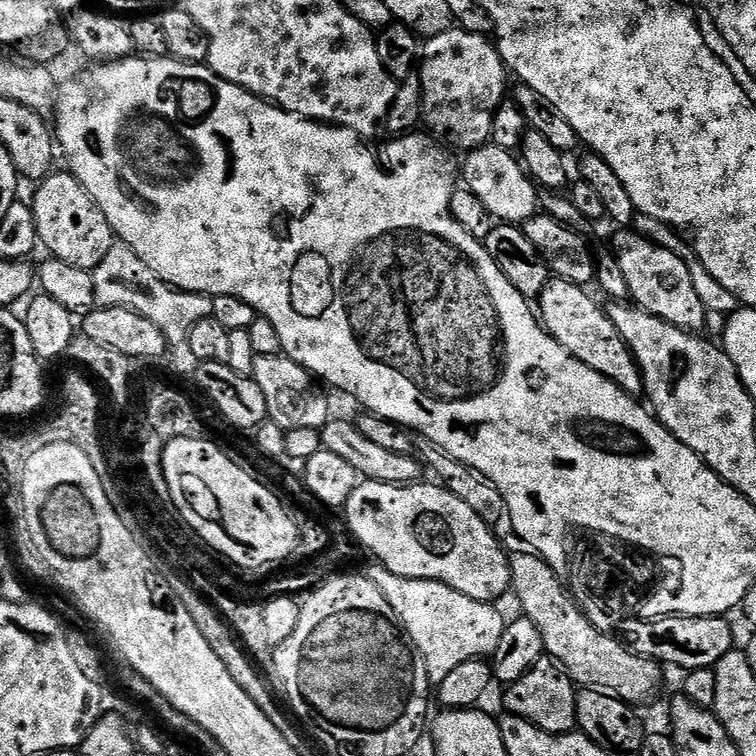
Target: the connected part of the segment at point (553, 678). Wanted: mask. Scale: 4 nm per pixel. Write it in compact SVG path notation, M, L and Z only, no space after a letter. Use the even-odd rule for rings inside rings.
M545 654L538 662L534 662L534 666L530 666L530 670L518 678L518 682L507 685L503 691L505 713L522 718L543 732L549 732L551 736L564 736L568 732L577 731L577 685L572 683L568 673L551 656Z

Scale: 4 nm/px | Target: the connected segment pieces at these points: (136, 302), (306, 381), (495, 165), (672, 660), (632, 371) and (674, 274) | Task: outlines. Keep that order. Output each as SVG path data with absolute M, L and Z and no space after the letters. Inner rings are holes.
M112 243L104 261L97 268L91 269L91 274L99 307L125 308L142 314L142 318L150 318L150 322L162 330L169 345L187 345L190 330L194 330L198 322L211 317L213 297L203 292L181 292L179 288L170 287L125 244Z
M257 356L251 377L258 382L258 386L262 386L262 394L266 397L268 407L268 420L276 423L280 430L289 432L311 428L323 429L328 423L330 413L328 400L324 397L325 389L318 383L317 377L289 356Z
M489 142L483 148L476 148L473 152L467 153L465 160L468 161L462 164L463 183L468 191L481 199L493 218L506 224L520 226L530 217L537 215L537 185L528 175L523 163L513 153Z
M673 614L671 616L660 616L655 619L641 618L638 622L626 622L623 626L615 629L614 635L616 639L624 641L633 652L637 652L640 656L650 658L664 666L677 664L678 667L684 668L683 670L694 668L715 669L719 660L726 653L733 651L732 628L727 624L727 619L724 616L681 616Z
M559 278L549 279L547 286L538 297L538 316L542 326L560 343L578 358L578 362L586 362L590 370L598 370L606 378L610 378L622 390L631 396L639 397L644 391L644 376L632 351L626 346L622 334L614 326L603 307L592 301L592 296L581 285Z
M639 234L631 235L621 238L616 257L622 266L622 274L626 274L626 284L630 286L635 307L643 308L688 332L699 333L699 328L703 326L704 319L709 319L710 313L704 307L702 298L698 298L698 290L694 290L694 278L690 278L686 262L678 258L678 254L670 254L663 244L646 240Z

